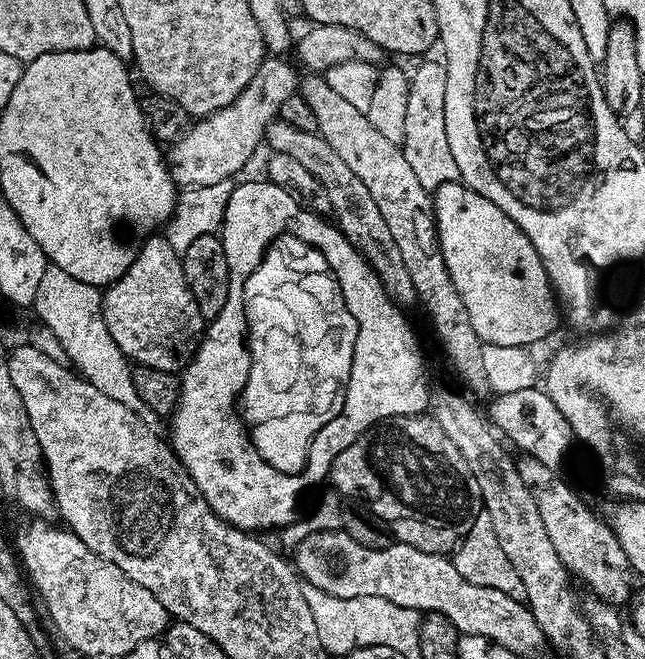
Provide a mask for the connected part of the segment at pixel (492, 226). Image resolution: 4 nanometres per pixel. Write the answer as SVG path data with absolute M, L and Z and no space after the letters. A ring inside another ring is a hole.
M460 180L446 182L442 186L438 186L431 193L431 197L432 209L436 215L436 233L440 239L442 258L446 258L446 270L450 270L450 278L454 282L456 289L458 289L458 294L462 296L462 303L466 306L467 313L470 314L470 322L474 326L474 330L477 331L478 338L480 338L483 343L493 344L494 346L522 346L523 348L536 346L539 340L546 339L556 328L556 316L558 320L558 301L552 291L552 283L548 280L546 270L542 266L542 258L538 258L538 250L534 250L530 238L526 238L526 234L522 234L522 230L516 223L506 214L502 214L502 210L498 210L498 206L494 206L494 202L482 198L482 194L478 194L474 189L469 188L467 184Z

